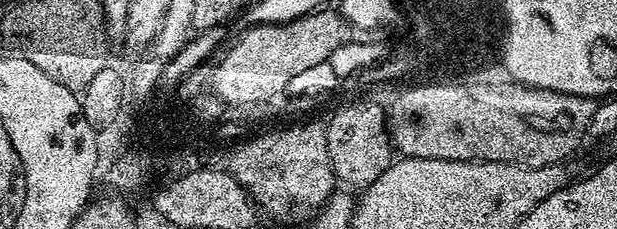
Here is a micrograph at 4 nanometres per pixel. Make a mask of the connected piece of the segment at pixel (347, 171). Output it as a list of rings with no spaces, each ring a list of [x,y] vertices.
[[[360,101],[340,108],[325,124],[327,131],[327,151],[330,154],[331,167],[335,171],[337,180],[341,184],[348,184],[349,188],[368,188],[378,176],[382,175],[394,160],[394,146],[391,142],[391,134],[388,126],[387,112],[372,101]]]

